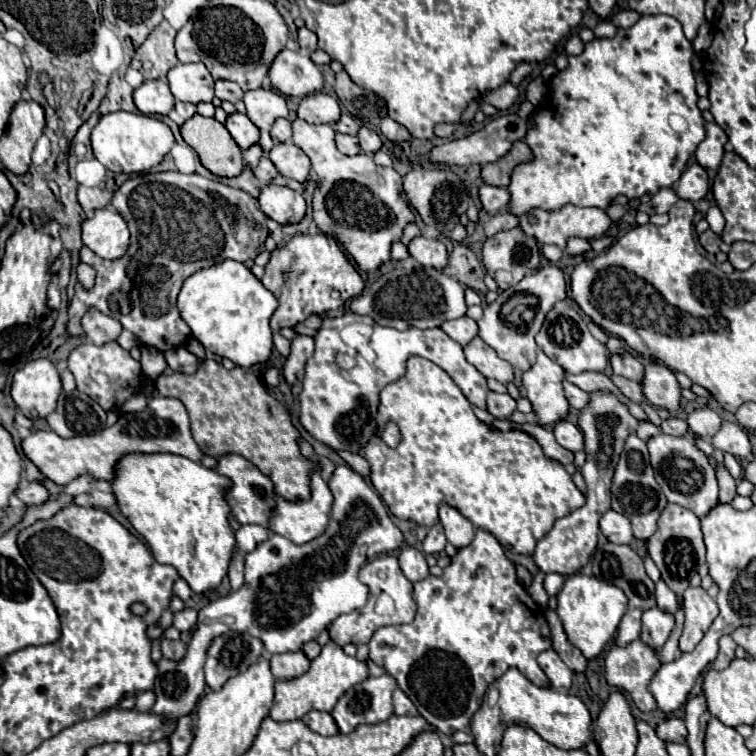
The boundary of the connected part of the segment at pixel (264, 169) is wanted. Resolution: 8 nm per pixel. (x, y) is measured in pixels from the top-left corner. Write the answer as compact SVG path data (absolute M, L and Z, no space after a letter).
M263 156L263 158L259 160L259 166L253 170L253 174L255 174L255 178L257 178L261 184L267 184L267 182L271 182L275 176L279 176L277 168L273 166L273 162L271 162L267 156Z

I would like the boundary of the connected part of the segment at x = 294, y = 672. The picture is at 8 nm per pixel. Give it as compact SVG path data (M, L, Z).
M287 652L271 656L271 672L277 680L293 680L309 670L309 660L303 652Z

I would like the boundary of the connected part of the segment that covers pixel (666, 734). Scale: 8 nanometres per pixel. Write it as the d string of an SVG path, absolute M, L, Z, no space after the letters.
M667 718L663 720L659 726L657 726L657 736L663 740L663 742L679 742L683 744L685 738L687 738L687 728L685 728L685 722L681 718Z

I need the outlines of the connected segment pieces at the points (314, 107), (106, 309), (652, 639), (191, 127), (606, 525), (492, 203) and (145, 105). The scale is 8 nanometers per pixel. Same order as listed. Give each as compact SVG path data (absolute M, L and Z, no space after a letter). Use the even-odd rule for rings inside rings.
M317 92L317 94L309 94L301 100L297 116L309 124L335 126L341 118L341 108L339 108L337 98Z
M167 172L167 180L163 178L165 176L153 176L153 178L149 176L147 180L143 176L133 176L115 192L113 206L117 208L117 212L123 216L123 220L127 222L131 230L131 246L123 258L113 260L113 262L99 258L89 248L81 250L81 262L95 268L97 278L95 278L93 290L89 292L83 290L81 284L75 286L75 296L69 306L69 332L71 334L83 336L81 316L89 308L97 308L103 314L117 318L123 324L123 328L133 332L145 346L153 346L161 352L183 346L187 338L191 336L189 326L181 320L181 314L177 312L177 294L183 282L197 270L221 264L227 258L245 262L249 258L257 258L257 254L263 252L261 228L251 214L255 198L251 198L247 192L225 186L217 180L203 178L199 174Z
M657 606L643 612L643 628L641 628L641 642L645 642L655 652L661 650L665 640L669 638L669 632L675 626L673 614L661 612Z
M195 114L181 126L181 136L191 148L197 150L201 164L211 174L233 178L243 172L245 164L241 148L229 136L229 130L215 118Z
M609 510L603 518L601 518L601 534L613 542L613 544L631 544L633 542L633 532L631 532L631 524L629 520L615 512L615 510Z
M483 184L479 190L479 196L481 196L481 202L489 214L507 210L507 206L511 204L511 196L509 196L507 188L495 188L495 186Z
M145 80L133 94L135 106L143 114L169 114L175 98L165 80Z

